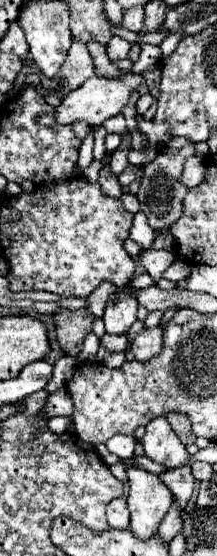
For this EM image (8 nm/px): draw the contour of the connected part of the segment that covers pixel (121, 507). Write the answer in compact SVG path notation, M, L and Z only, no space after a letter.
M123 497L113 499L107 505L107 521L111 529L127 529L129 527L129 511L127 511L127 501Z

